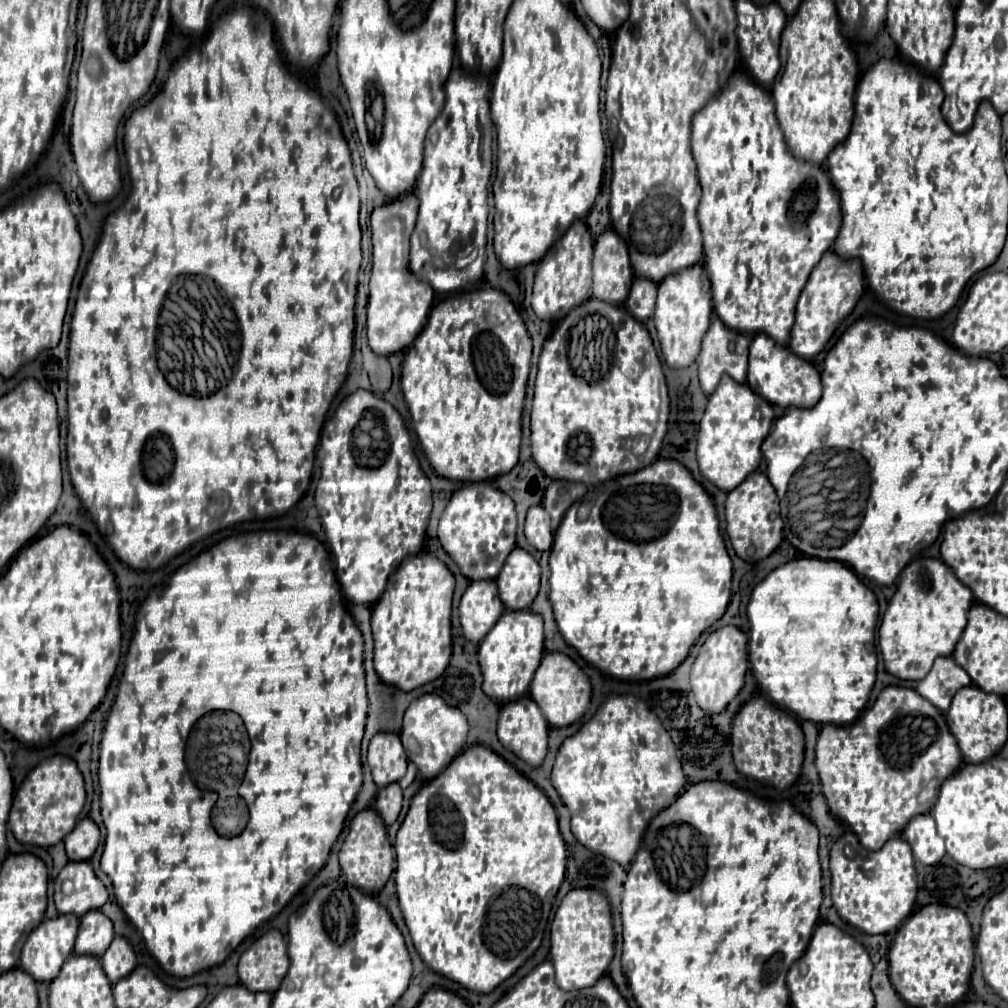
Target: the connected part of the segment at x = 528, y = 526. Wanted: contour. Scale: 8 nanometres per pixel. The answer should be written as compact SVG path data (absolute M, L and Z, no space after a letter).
M535 505L527 513L525 521L525 537L529 545L533 545L537 551L549 551L553 543L553 531L551 531L551 521L543 505Z

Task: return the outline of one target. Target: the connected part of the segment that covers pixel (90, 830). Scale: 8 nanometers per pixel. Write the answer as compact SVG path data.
M89 817L81 819L73 833L69 833L63 841L69 861L89 861L99 845L99 837L97 825Z

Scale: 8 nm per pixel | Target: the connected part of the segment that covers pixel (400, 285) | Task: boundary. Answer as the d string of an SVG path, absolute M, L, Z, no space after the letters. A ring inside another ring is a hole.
M413 193L399 201L377 207L371 215L373 269L367 303L367 339L375 355L391 355L407 349L425 327L433 305L433 289L419 283L409 271L409 237L417 219L417 197Z

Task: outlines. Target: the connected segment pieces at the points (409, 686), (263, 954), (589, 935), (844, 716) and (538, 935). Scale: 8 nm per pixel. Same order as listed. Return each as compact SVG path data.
M419 553L407 557L401 567L389 577L385 593L373 607L371 631L373 631L373 667L379 679L387 685L395 685L401 691L413 691L433 679L437 679L451 657L451 597L455 579L451 571L431 553Z
M277 929L267 931L239 959L239 979L253 993L275 993L287 971L287 943Z
M595 889L569 891L551 923L551 961L555 967L557 985L565 991L595 985L597 979L605 975L613 953L615 933L607 897Z
M793 559L775 571L771 571L751 593L749 605L747 605L747 617L749 617L749 661L751 661L751 671L759 683L759 689L781 709L793 713L799 717L799 721L813 721L815 725L851 725L865 709L873 683L875 683L875 667L877 667L877 655L875 655L875 627L879 619L879 605L871 589L867 589L855 573L841 565L839 561L821 561L821 559Z
M489 747L465 749L439 777L421 787L397 833L395 851L399 907L417 953L435 973L487 995L539 949L555 895L565 879L567 849L545 793Z

